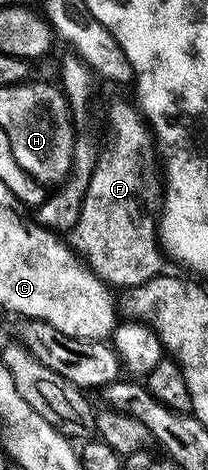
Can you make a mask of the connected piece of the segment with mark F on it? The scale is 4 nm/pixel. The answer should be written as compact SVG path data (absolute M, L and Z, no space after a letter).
M120 98L108 106L106 114L106 137L102 142L100 159L94 168L94 176L90 176L90 184L82 200L82 212L78 216L78 224L70 232L70 245L81 258L87 262L102 281L109 287L127 288L141 286L151 278L161 277L160 270L166 263L160 244L160 222L165 205L166 182L163 177L156 178L158 170L158 143L152 127L144 117L135 101L127 102Z

